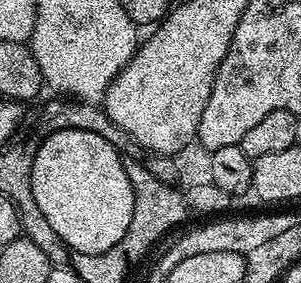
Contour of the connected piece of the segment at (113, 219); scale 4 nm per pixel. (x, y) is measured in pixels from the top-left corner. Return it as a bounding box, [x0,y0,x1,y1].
[33,128,135,255]

